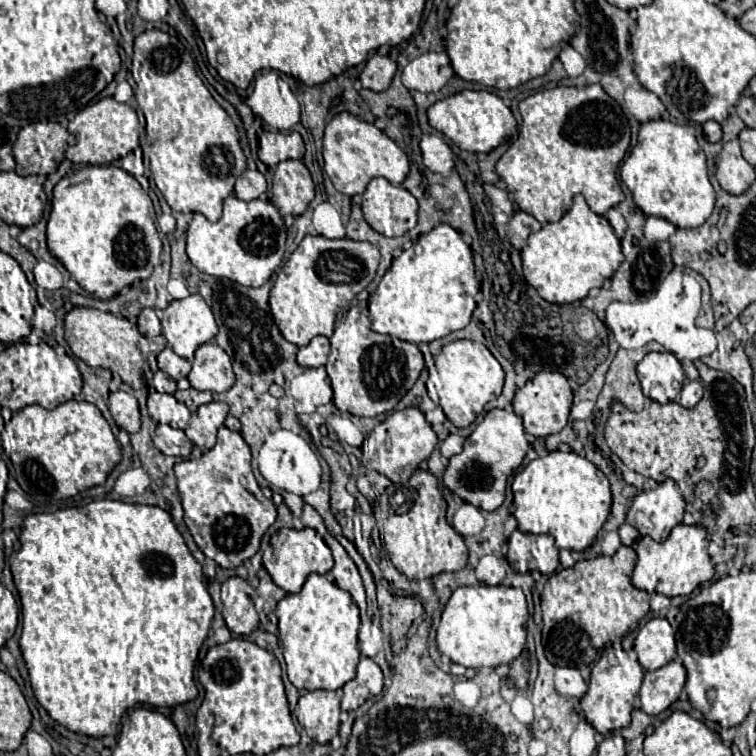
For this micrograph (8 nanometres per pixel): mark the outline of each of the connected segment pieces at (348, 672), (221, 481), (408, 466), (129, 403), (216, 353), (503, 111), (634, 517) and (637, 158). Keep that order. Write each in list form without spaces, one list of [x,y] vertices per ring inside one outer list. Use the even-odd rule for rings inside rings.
[[[312,573],[298,593],[288,593],[284,599],[280,599],[274,613],[278,617],[278,637],[282,641],[283,656],[288,667],[288,679],[296,689],[336,691],[344,687],[350,679],[354,679],[356,665],[360,659],[360,649],[358,649],[358,639],[356,639],[358,627],[360,627],[360,611],[352,595],[348,595],[348,591],[336,587],[324,575]]]
[[[220,427],[218,441],[210,451],[200,459],[174,465],[184,521],[202,553],[224,569],[236,569],[240,563],[248,561],[258,551],[262,535],[276,519],[276,507],[258,487],[250,461],[252,453],[244,437],[238,431]]]
[[[406,407],[402,411],[390,413],[364,439],[360,447],[362,463],[364,467],[386,475],[392,483],[408,483],[410,475],[418,469],[418,465],[432,455],[436,443],[438,443],[436,433],[432,431],[430,423],[424,419],[424,413],[418,407]]]
[[[126,391],[110,393],[108,409],[120,429],[124,429],[128,433],[140,431],[140,409],[138,409],[138,401],[134,395],[130,395]]]
[[[214,341],[200,345],[194,353],[188,381],[198,391],[228,391],[236,381],[228,353]]]
[[[460,91],[452,97],[446,97],[428,109],[428,121],[454,145],[470,153],[490,153],[504,141],[518,135],[512,111],[504,105],[504,101],[498,95],[490,91]]]
[[[672,479],[660,483],[656,489],[650,489],[650,491],[642,491],[638,493],[634,499],[632,499],[632,505],[630,505],[630,511],[626,515],[626,523],[630,523],[632,527],[636,527],[640,531],[640,535],[648,535],[652,537],[654,541],[664,541],[670,531],[682,523],[682,515],[684,515],[684,499],[682,499],[682,493],[678,491],[676,483]]]
[[[654,119],[654,121],[646,121],[640,125],[640,133],[638,133],[638,143],[636,147],[630,151],[630,155],[626,157],[624,165],[620,167],[620,179],[624,181],[624,185],[632,191],[634,203],[646,213],[646,215],[654,215],[654,217],[664,217],[670,223],[674,223],[676,227],[682,229],[690,229],[690,227],[698,227],[702,225],[712,209],[714,209],[714,189],[708,181],[708,171],[706,171],[706,157],[704,151],[700,149],[698,141],[696,141],[696,133],[692,125],[678,125],[666,119]],[[664,191],[670,191],[672,197],[666,201],[662,197]]]

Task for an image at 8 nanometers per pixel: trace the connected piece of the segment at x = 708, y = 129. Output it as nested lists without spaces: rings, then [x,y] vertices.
[[[706,121],[704,123],[704,135],[706,135],[706,139],[710,143],[718,143],[722,139],[722,129],[720,129],[720,125],[716,121]]]

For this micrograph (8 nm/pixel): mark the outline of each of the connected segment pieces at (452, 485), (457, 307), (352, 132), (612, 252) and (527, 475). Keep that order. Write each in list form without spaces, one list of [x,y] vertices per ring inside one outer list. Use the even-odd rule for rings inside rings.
[[[490,409],[478,427],[466,437],[462,451],[450,457],[442,483],[462,501],[484,511],[494,511],[502,505],[508,477],[522,465],[528,447],[522,419],[510,409]]]
[[[438,225],[400,257],[384,273],[378,289],[370,295],[372,331],[384,333],[408,343],[430,343],[452,331],[464,329],[476,309],[480,283],[476,279],[472,249],[450,225]]]
[[[340,113],[336,115],[324,131],[324,163],[326,173],[332,179],[334,187],[344,195],[360,195],[366,191],[366,185],[374,177],[386,177],[390,183],[402,183],[410,171],[408,155],[376,125],[352,115]]]
[[[582,195],[574,197],[572,209],[556,223],[546,223],[526,239],[522,249],[522,269],[526,281],[548,303],[572,303],[584,299],[592,289],[602,287],[624,261],[620,241],[608,219],[590,211]]]
[[[552,451],[546,457],[530,461],[514,477],[512,491],[518,529],[524,533],[548,533],[556,539],[558,549],[570,551],[584,551],[592,545],[612,505],[610,481],[606,475],[574,451]]]

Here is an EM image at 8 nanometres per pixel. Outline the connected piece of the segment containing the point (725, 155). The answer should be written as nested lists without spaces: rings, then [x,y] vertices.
[[[738,139],[724,143],[716,159],[716,179],[732,195],[744,193],[754,183],[754,167],[742,157]]]

